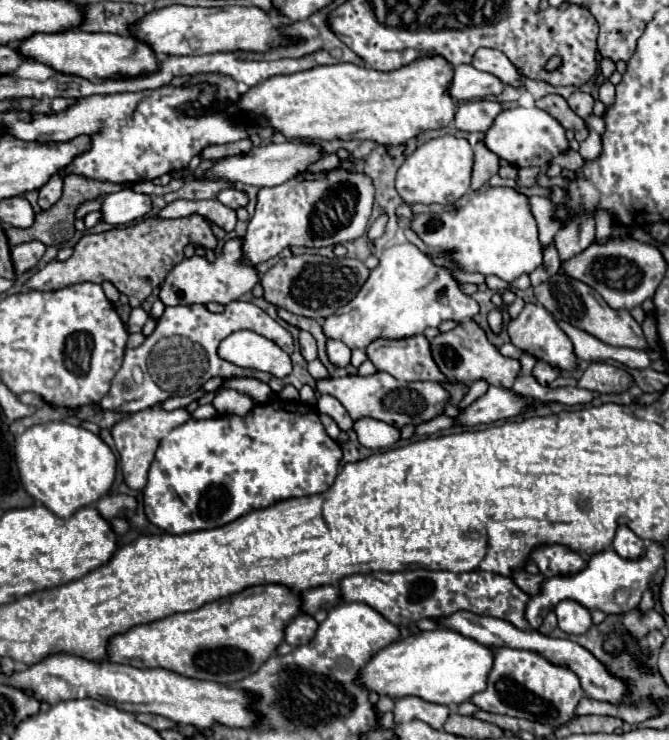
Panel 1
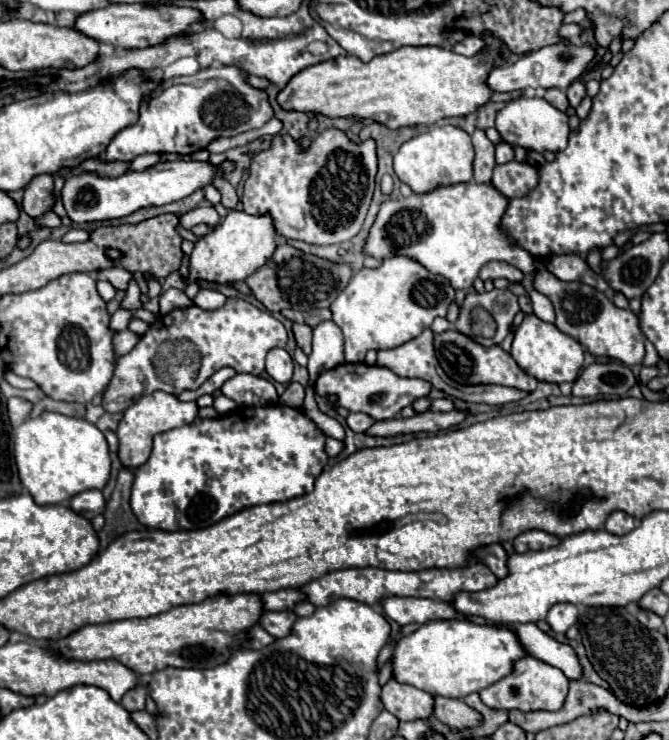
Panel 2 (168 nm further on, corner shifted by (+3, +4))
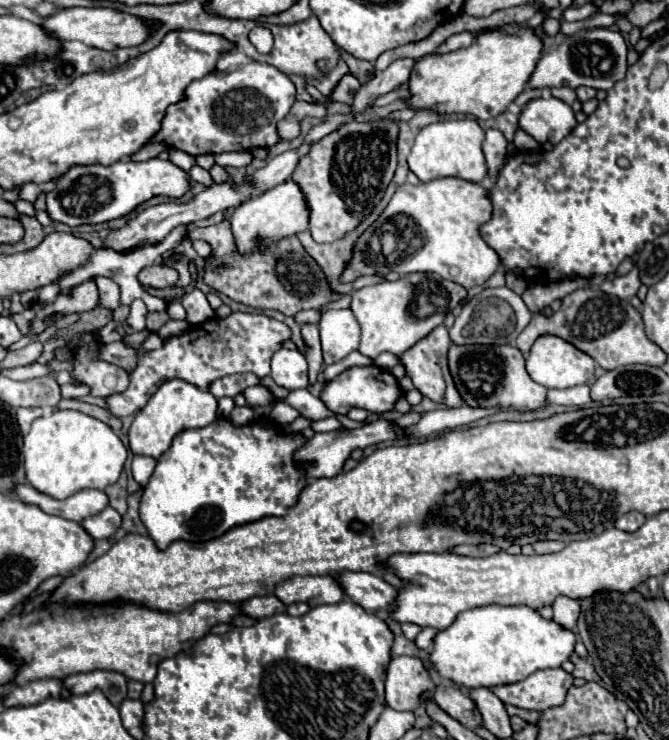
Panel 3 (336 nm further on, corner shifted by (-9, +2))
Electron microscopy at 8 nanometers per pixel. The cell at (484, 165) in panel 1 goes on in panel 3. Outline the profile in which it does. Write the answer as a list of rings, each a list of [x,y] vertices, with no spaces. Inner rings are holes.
[[[486,130],[486,140],[482,148],[488,164],[488,178],[492,184],[496,184],[496,172],[500,172],[506,160],[506,138],[500,130]]]

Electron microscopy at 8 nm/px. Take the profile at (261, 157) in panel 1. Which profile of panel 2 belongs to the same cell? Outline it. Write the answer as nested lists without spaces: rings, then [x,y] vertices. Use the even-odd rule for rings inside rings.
[[[176,160],[176,162],[158,162],[142,172],[134,172],[134,170],[124,172],[122,176],[116,176],[116,178],[106,178],[94,172],[78,170],[66,178],[60,190],[60,198],[68,218],[76,224],[94,222],[94,220],[112,220],[112,218],[128,216],[146,206],[164,206],[164,204],[182,200],[184,196],[190,196],[194,190],[210,184],[216,174],[224,174],[232,168],[234,168],[232,162],[224,162],[222,168],[218,168],[210,162]]]

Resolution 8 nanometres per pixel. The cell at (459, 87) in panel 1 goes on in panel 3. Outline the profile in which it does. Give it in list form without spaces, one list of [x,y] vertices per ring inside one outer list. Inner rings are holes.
[[[594,28],[594,30],[582,30],[570,38],[566,38],[558,50],[554,52],[546,52],[542,54],[542,58],[538,60],[530,80],[528,80],[528,86],[530,88],[556,88],[556,86],[568,86],[568,88],[578,88],[580,84],[582,86],[590,86],[590,88],[602,88],[602,90],[610,90],[618,80],[624,78],[626,74],[626,54],[628,54],[628,48],[626,48],[626,42],[622,38],[622,34],[618,30],[610,30],[610,28]]]

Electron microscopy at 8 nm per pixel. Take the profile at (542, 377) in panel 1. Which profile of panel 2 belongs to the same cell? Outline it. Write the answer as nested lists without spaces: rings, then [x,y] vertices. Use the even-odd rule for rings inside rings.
[[[446,330],[442,334],[436,334],[434,348],[436,348],[436,356],[438,356],[442,370],[448,374],[448,378],[452,378],[458,384],[466,384],[466,386],[500,384],[500,386],[510,386],[510,388],[524,390],[524,392],[532,392],[538,386],[538,380],[524,374],[524,370],[520,370],[514,358],[508,352],[504,352],[500,346],[484,348],[456,330]]]

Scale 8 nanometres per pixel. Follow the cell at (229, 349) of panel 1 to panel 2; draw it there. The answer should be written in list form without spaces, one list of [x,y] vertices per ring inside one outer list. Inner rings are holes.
[[[272,348],[266,356],[266,372],[272,380],[288,384],[292,380],[294,362],[292,356],[284,348]]]

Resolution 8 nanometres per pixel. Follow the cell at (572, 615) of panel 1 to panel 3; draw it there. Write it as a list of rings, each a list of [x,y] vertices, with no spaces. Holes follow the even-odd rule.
[[[558,596],[556,602],[552,604],[554,608],[554,620],[556,624],[560,624],[562,628],[572,628],[576,626],[576,616],[580,616],[580,604],[578,600],[566,598],[566,596]]]

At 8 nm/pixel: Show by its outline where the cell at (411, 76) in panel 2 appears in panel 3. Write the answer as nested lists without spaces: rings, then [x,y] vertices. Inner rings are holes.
[[[504,26],[480,32],[468,48],[418,58],[408,80],[408,104],[414,110],[434,110],[438,114],[472,114],[482,120],[496,118],[524,90],[540,54],[542,40],[534,30]]]

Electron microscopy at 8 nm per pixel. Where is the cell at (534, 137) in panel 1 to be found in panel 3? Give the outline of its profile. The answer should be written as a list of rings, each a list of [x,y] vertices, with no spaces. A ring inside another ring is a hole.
[[[554,96],[530,100],[518,118],[520,130],[540,144],[558,144],[576,124],[572,108]]]

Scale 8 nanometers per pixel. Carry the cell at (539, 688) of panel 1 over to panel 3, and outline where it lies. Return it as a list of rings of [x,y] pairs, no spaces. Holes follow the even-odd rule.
[[[550,668],[550,670],[538,670],[522,682],[494,686],[490,690],[504,704],[542,712],[544,708],[556,708],[564,704],[572,682],[574,682],[572,674],[564,672],[562,668]]]

